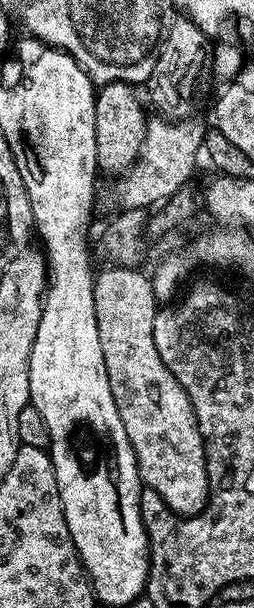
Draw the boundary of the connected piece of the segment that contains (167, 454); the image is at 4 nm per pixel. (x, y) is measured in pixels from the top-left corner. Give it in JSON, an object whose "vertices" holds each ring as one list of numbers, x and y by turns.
{"vertices":[[115,265,105,266,105,271,95,276,92,288,94,289,94,317,98,321,98,341,102,345,102,357,106,361,106,377,110,381,110,393,114,397,114,405,118,409,118,417,122,417,122,429,126,429,126,437,132,446,132,452,136,455,136,467,141,476,146,480,147,486,153,487,160,492,162,501,166,501,166,505,176,515,189,516,197,515,202,511,208,503,207,490,200,491,183,491,183,487,187,485,188,479,184,476,184,471,188,475,192,475,202,463,202,448,204,442,200,436,198,429,198,421,194,409,190,405,190,397,186,397,186,389,182,389,182,385,178,385,178,381,174,377,174,373,170,373,170,369,166,369,166,365,162,365,162,357,158,357,158,348,154,346,154,317,158,310,158,300,154,289,152,288,152,280,147,274,143,275,143,270,135,267,118,267]]}

